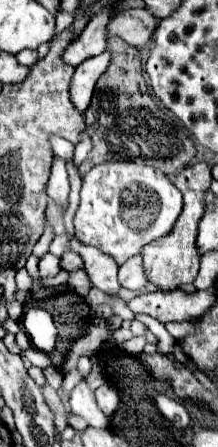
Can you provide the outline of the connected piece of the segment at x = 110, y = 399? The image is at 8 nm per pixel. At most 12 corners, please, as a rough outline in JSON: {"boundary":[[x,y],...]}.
{"boundary":[[108,383],[96,389],[96,401],[112,415],[120,397]]}

